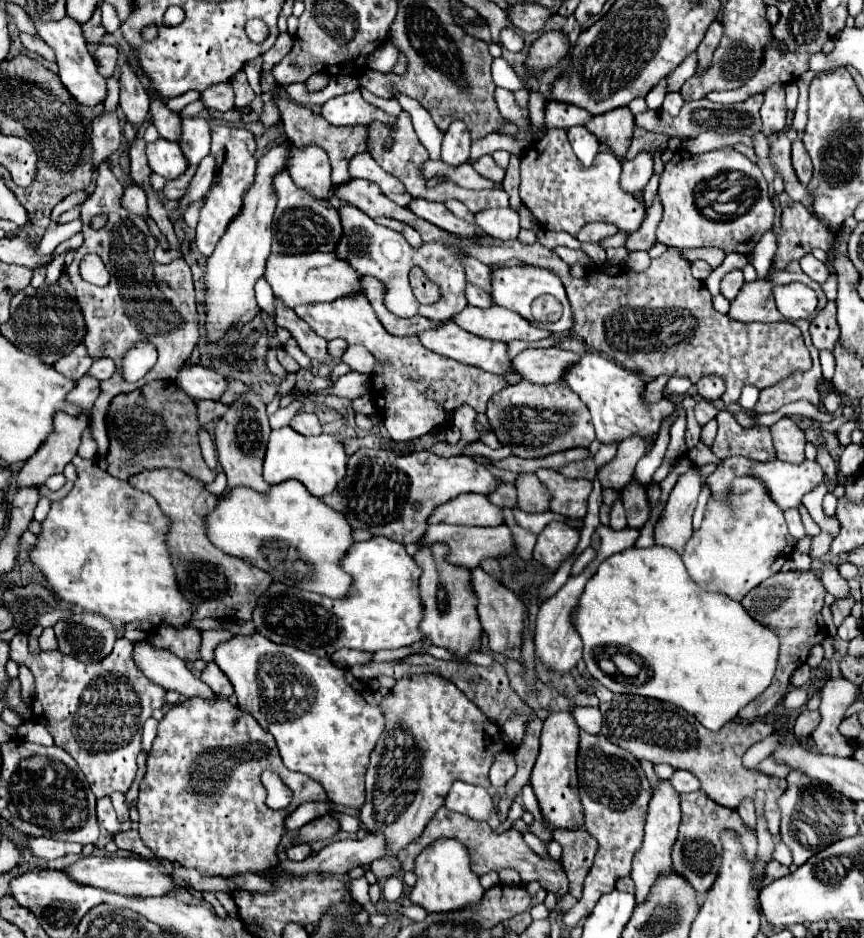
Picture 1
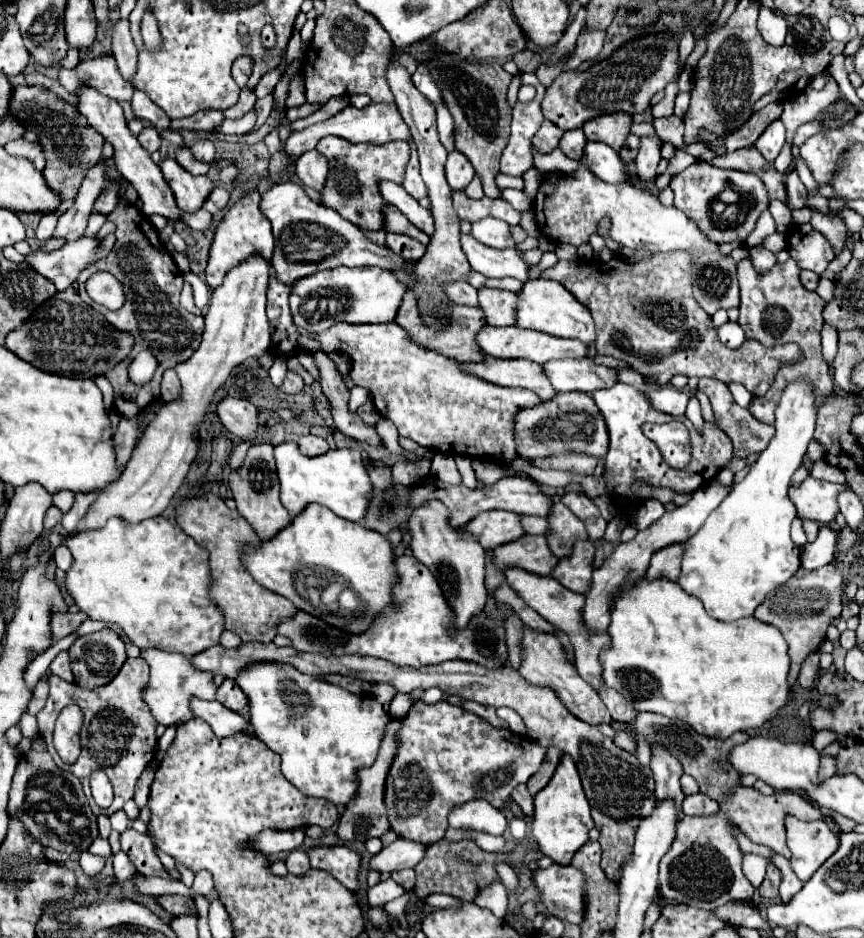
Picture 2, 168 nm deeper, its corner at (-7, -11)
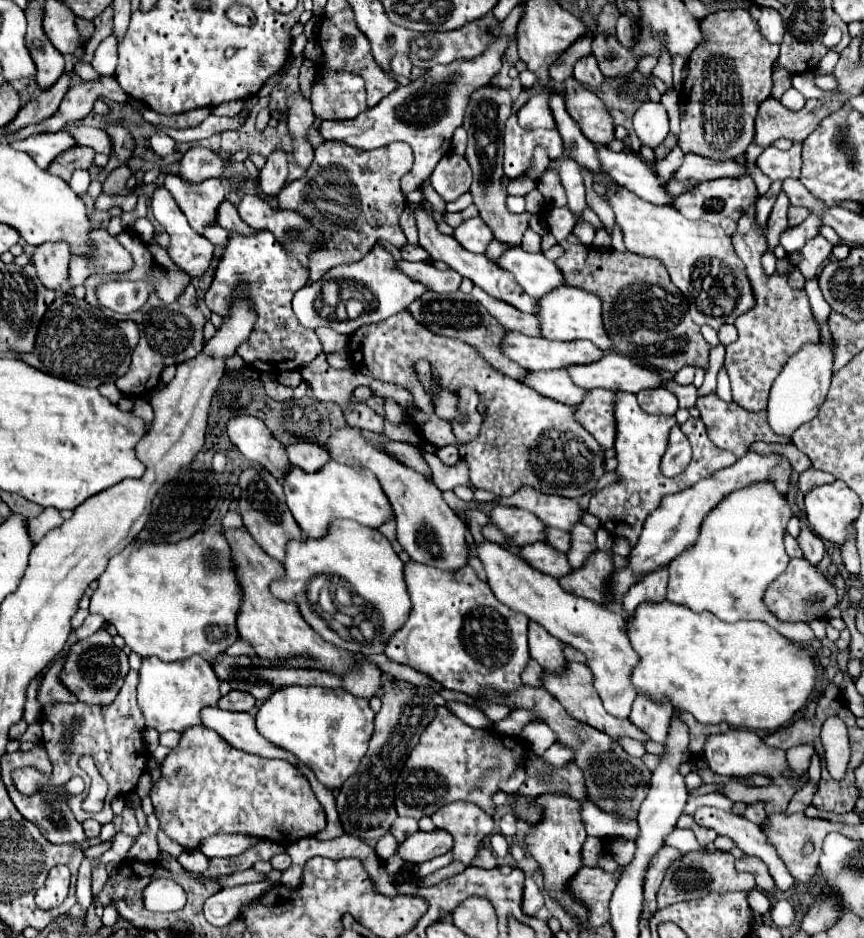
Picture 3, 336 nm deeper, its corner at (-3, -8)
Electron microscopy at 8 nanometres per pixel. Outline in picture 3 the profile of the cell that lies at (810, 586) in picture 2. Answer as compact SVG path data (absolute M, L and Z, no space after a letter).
M791 559L787 571L779 575L769 587L763 597L763 603L767 609L785 623L811 623L813 619L823 619L825 613L833 607L837 607L839 597L833 581L829 581L817 565L809 563L807 559Z

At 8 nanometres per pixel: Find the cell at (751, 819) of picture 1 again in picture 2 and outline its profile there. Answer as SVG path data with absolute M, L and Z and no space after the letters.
M749 854L743 860L743 874L749 878L749 882L753 882L755 888L761 886L763 876L765 876L765 868L767 868L767 860L761 858L761 856Z

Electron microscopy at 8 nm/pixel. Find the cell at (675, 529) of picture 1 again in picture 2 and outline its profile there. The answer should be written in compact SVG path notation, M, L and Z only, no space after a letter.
M673 544L673 546L667 546L667 548L655 552L651 558L651 566L649 566L645 576L649 576L651 580L667 578L667 580L675 582L679 576L679 570L681 570L683 546L685 544Z

